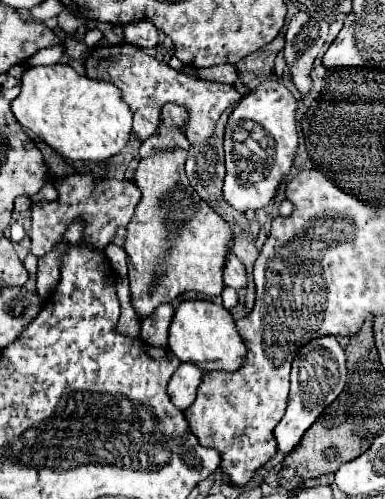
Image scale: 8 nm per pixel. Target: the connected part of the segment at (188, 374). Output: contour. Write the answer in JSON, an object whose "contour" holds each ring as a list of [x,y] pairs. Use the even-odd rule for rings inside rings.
{"contour":[[[181,363],[179,369],[173,373],[171,381],[169,381],[169,397],[171,401],[181,409],[189,409],[189,405],[195,401],[197,395],[197,387],[201,385],[203,379],[203,371],[189,365],[189,363]]]}

